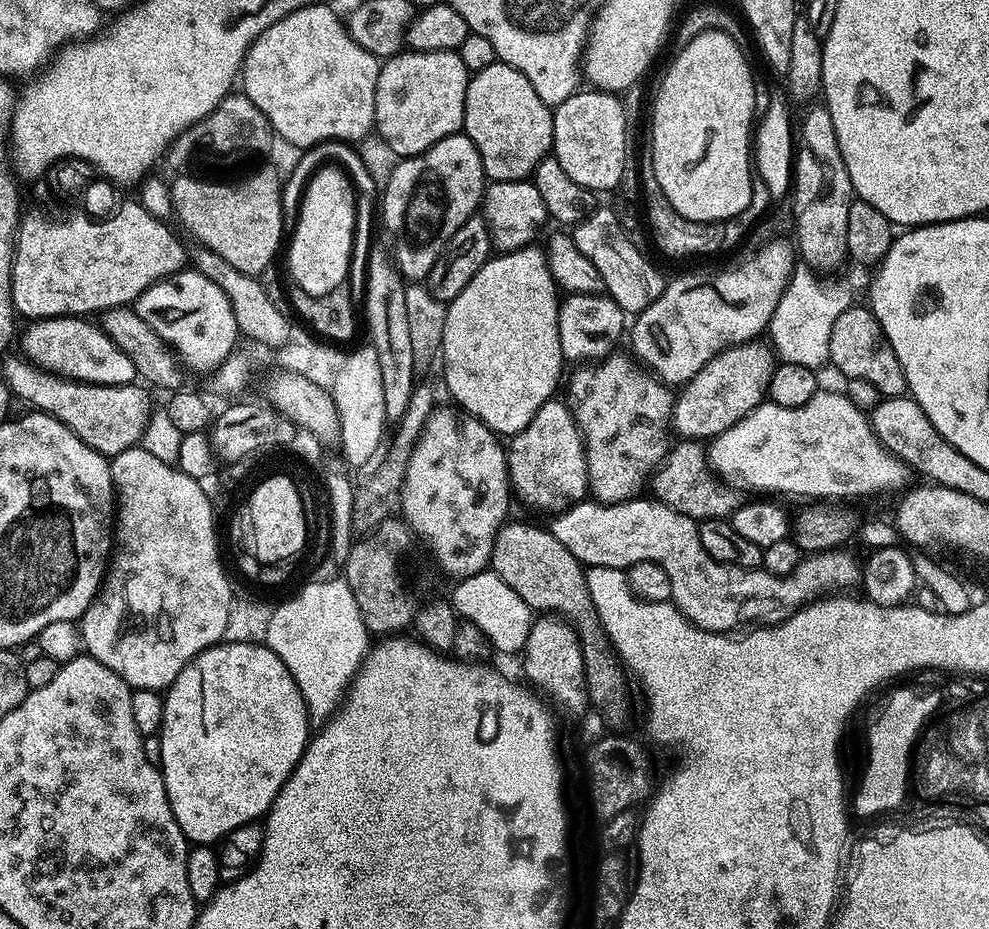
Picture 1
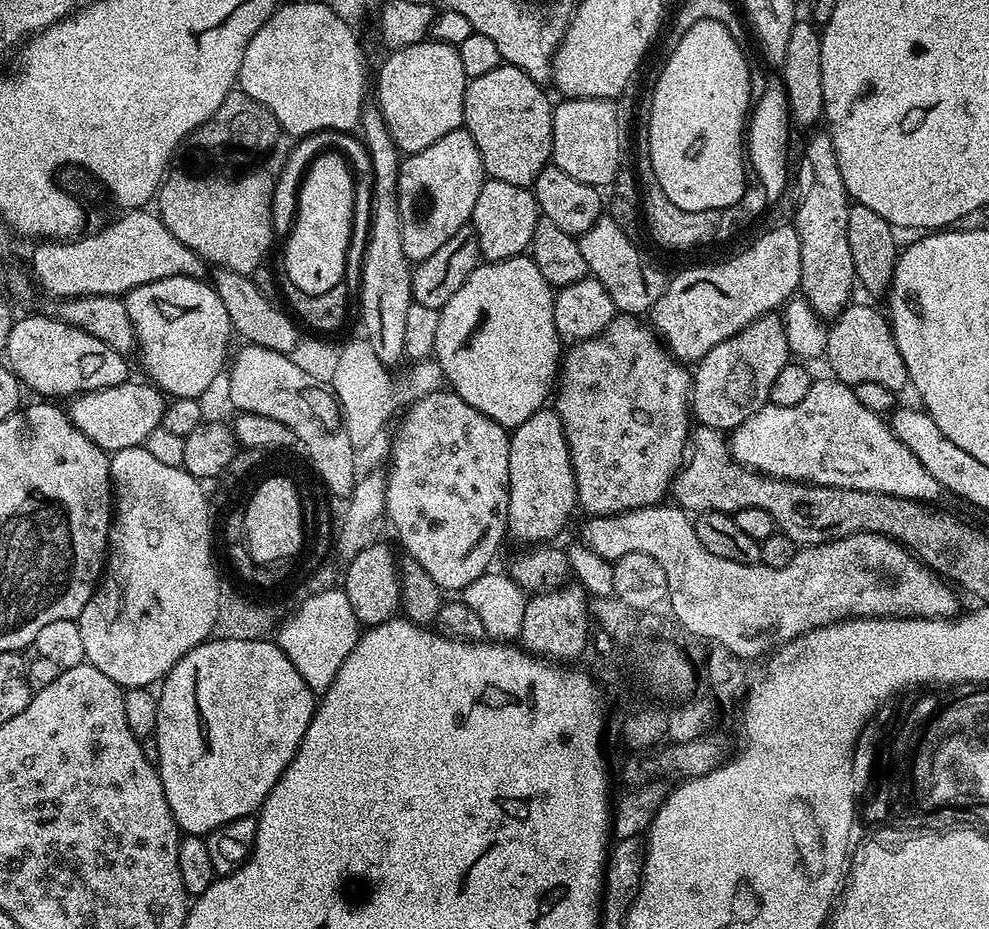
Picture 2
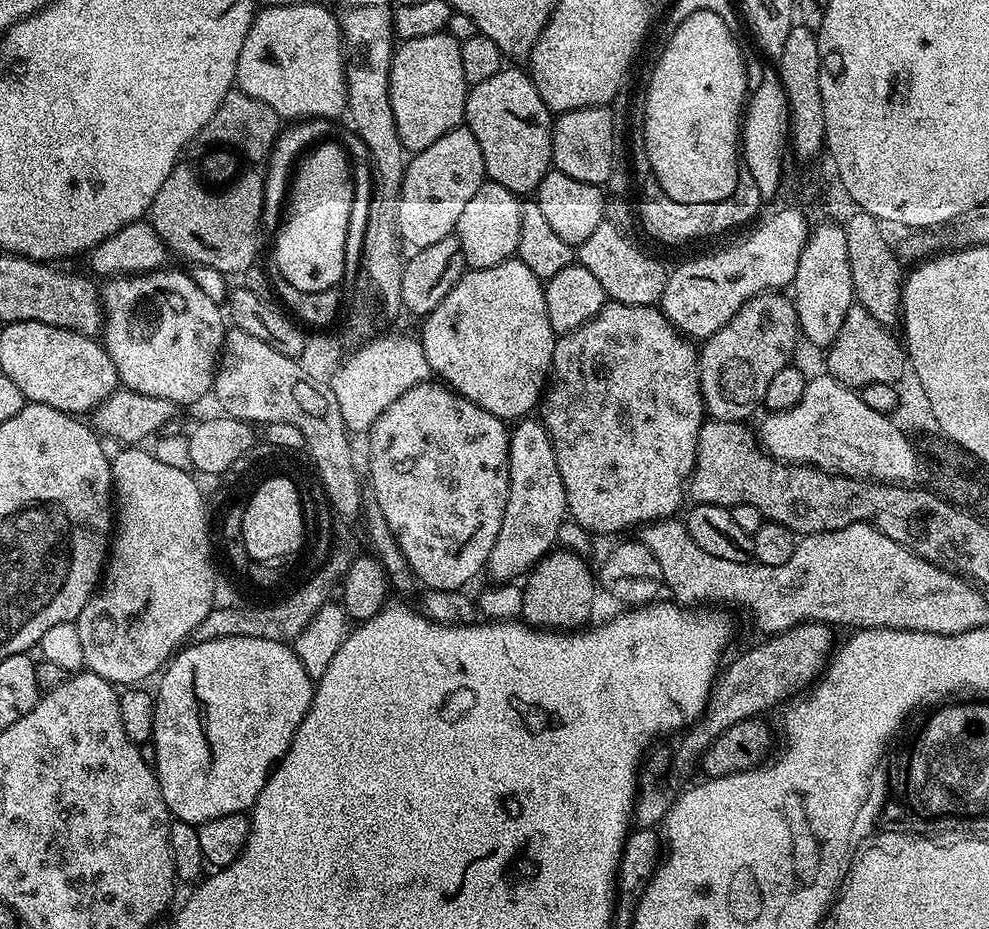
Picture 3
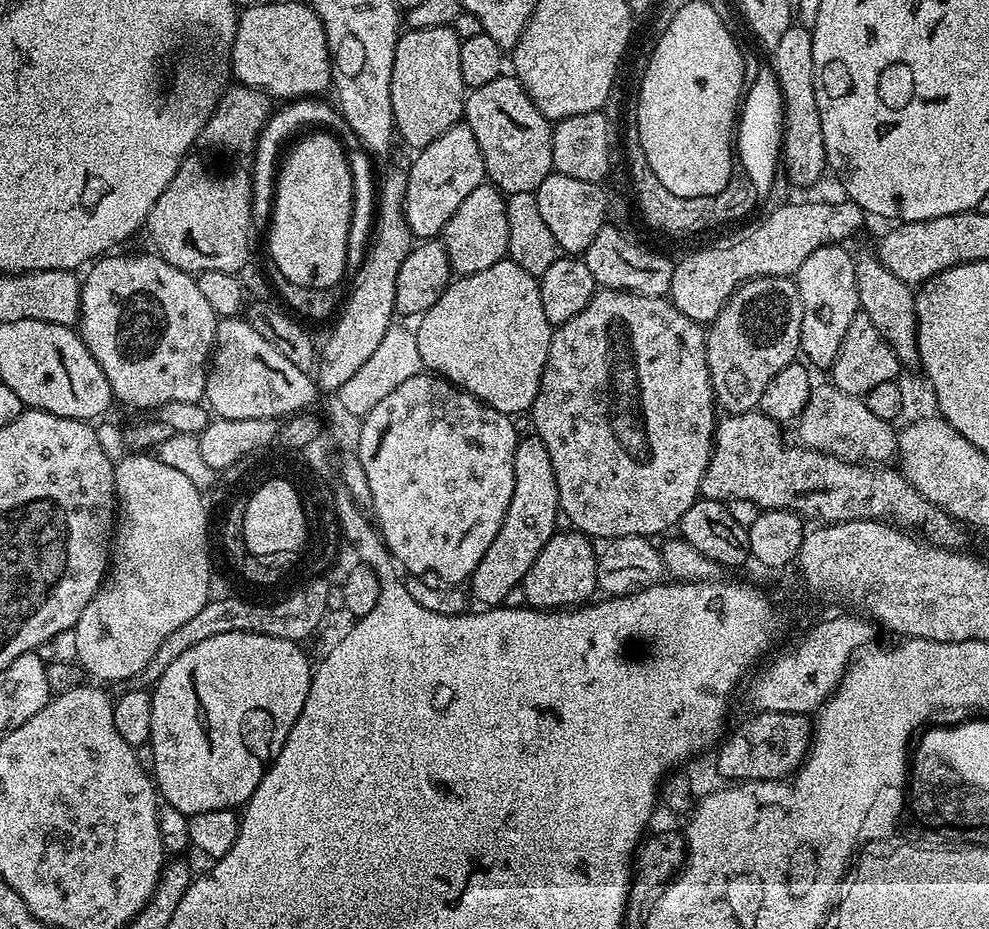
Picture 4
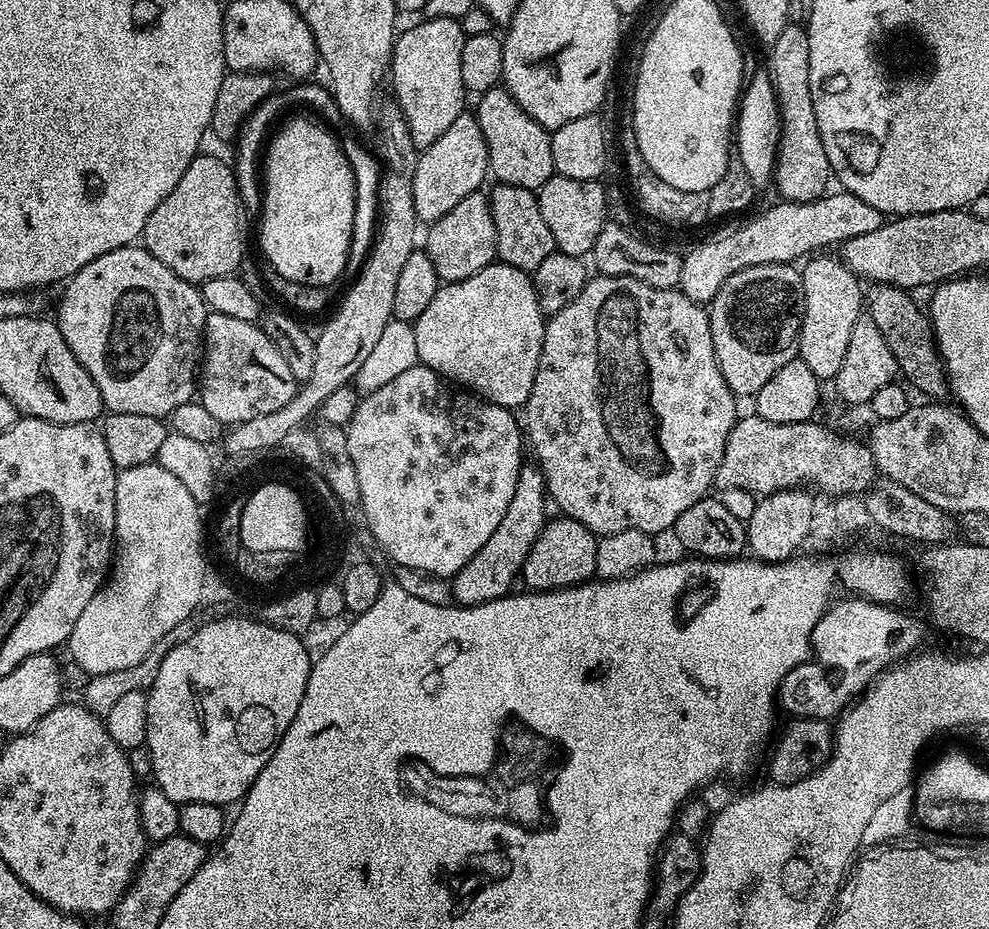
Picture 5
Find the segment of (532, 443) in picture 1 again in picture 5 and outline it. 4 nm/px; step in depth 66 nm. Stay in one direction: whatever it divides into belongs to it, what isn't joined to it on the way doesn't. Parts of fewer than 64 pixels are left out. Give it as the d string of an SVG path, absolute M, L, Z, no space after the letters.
M525 463L518 474L518 486L514 486L514 498L510 498L506 515L502 517L502 522L498 522L498 530L494 530L486 546L482 546L482 550L478 550L478 554L474 554L474 558L470 558L470 562L466 562L466 566L451 577L452 599L457 605L485 604L513 591L512 583L523 573L530 546L534 546L538 534L544 529L545 499L543 472L535 463Z

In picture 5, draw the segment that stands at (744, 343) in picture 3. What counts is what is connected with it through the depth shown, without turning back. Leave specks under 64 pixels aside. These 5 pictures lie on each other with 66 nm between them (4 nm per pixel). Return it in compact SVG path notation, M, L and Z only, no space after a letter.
M792 264L746 266L746 270L738 270L734 274L730 274L730 278L726 278L726 282L722 282L718 294L714 294L714 298L707 305L706 311L710 322L710 334L714 342L714 354L716 355L718 366L722 370L722 378L726 378L726 386L730 386L733 396L737 398L743 398L743 396L748 396L748 398L755 397L756 392L762 390L762 386L766 386L766 382L770 382L770 378L774 378L774 374L778 374L778 370L782 370L782 366L786 366L786 362L797 359L800 350L800 327L804 317L804 291L802 290L800 273L801 269Z

